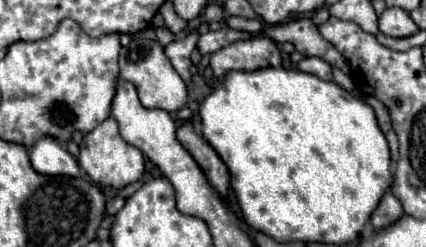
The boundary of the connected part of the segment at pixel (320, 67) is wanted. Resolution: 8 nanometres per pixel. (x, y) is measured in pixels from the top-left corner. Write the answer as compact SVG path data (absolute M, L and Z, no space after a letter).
M305 56L305 58L297 64L297 68L299 68L301 72L315 74L315 76L319 76L319 78L323 78L323 80L331 80L331 78L333 78L331 66L325 64L325 60L315 58L315 56Z

